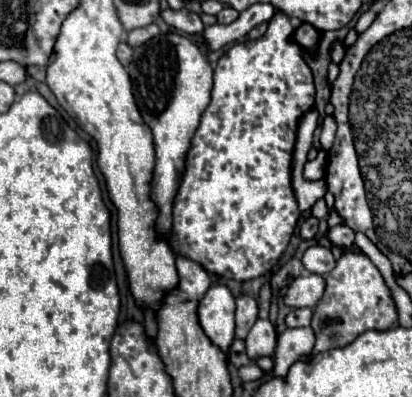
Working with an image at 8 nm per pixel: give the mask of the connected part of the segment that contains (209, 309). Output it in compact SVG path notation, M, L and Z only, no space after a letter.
M220 284L210 286L196 308L204 334L208 334L210 342L220 346L224 354L230 350L234 340L234 308L232 292Z

